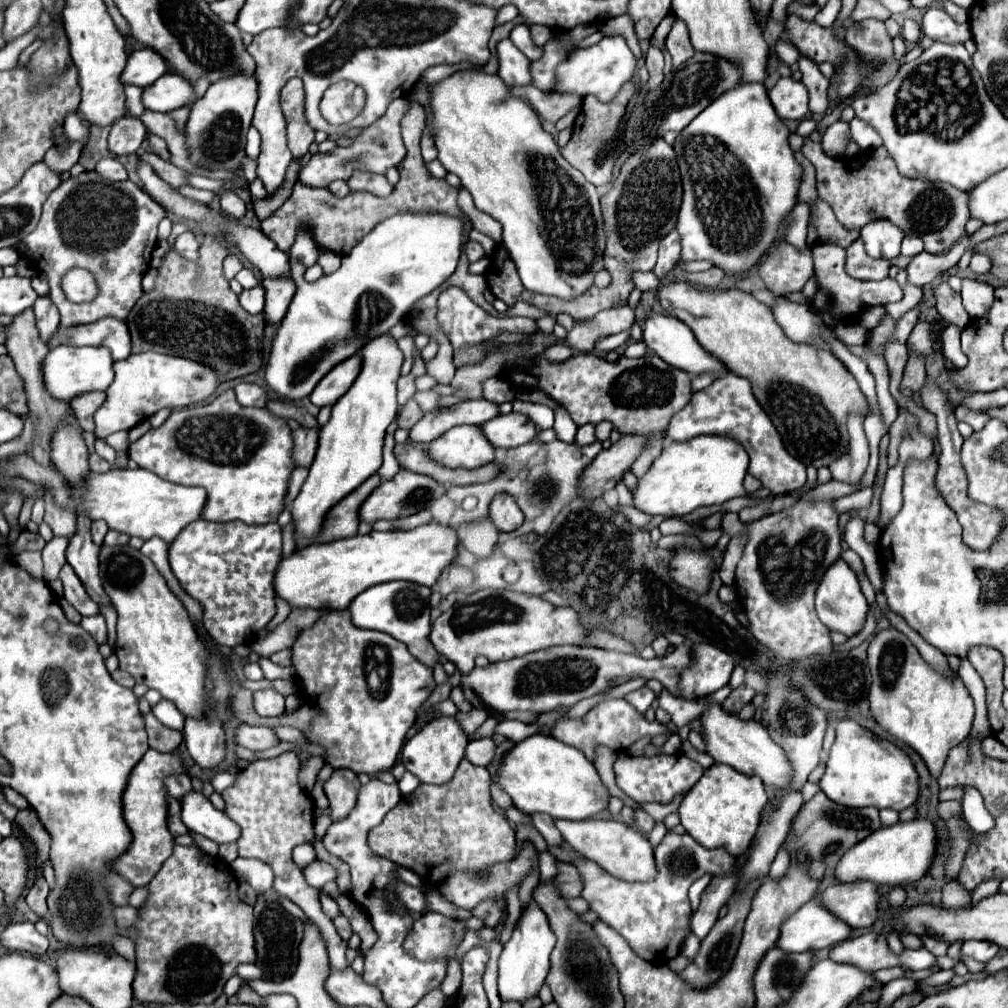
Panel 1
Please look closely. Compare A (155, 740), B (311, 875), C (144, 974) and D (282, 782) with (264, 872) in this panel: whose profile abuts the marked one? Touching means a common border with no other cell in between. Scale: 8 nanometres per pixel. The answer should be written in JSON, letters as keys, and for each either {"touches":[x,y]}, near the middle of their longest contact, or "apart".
{"A":"apart","B":"apart","C":{"touches":[231,871]},"D":{"touches":[263,862]}}

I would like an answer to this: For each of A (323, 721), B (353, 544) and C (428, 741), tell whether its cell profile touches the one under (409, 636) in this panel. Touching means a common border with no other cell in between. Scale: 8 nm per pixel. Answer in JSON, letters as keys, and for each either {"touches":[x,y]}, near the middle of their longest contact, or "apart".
{"A":{"touches":[390,635]},"B":{"touches":[386,582]},"C":"apart"}

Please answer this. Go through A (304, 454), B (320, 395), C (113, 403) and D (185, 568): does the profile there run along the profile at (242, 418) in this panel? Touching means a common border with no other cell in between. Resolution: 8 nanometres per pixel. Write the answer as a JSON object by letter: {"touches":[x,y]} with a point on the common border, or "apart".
{"A":{"touches":[293,449]},"B":"apart","C":{"touches":[194,405]},"D":{"touches":[239,520]}}

